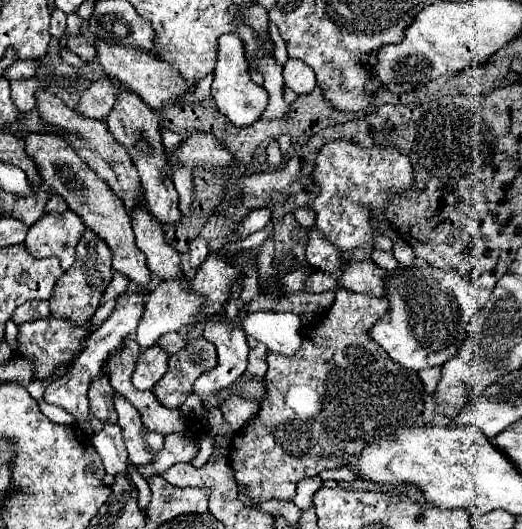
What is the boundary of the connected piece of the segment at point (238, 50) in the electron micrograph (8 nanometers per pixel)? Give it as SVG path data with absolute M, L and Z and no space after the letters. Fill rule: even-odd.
M223 34L219 38L219 60L215 66L215 80L211 86L211 96L223 116L229 118L233 126L249 126L259 120L261 112L268 104L268 93L249 78L248 64L245 60L245 44L237 34Z

